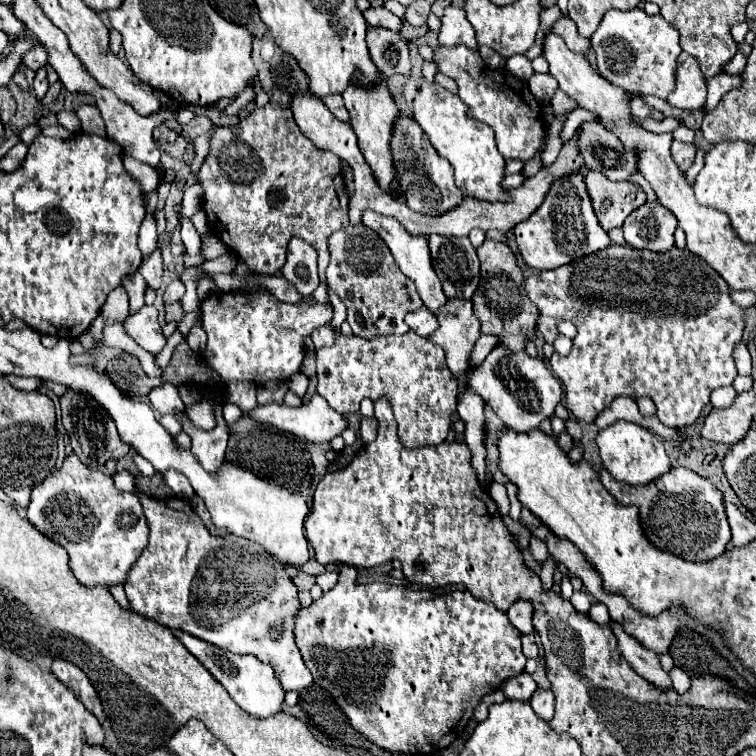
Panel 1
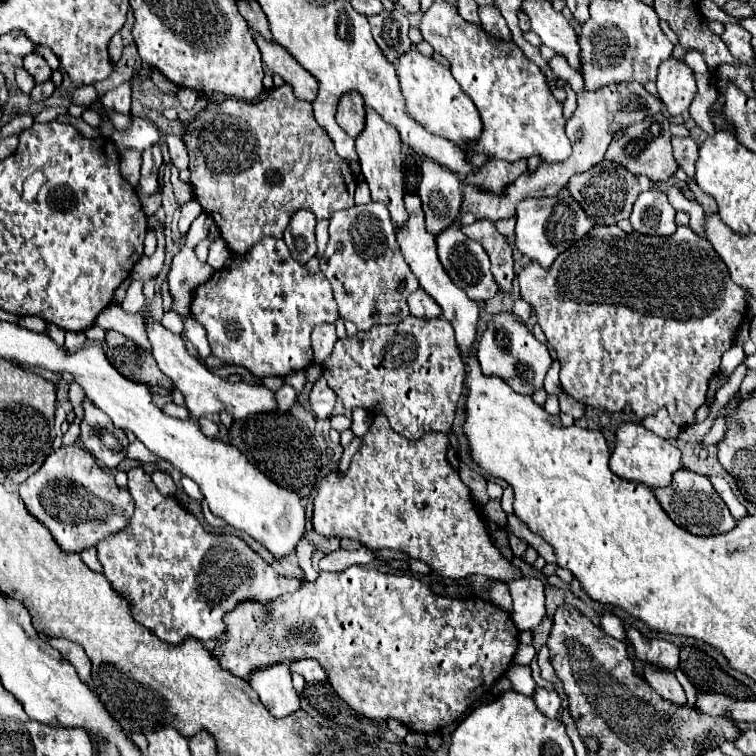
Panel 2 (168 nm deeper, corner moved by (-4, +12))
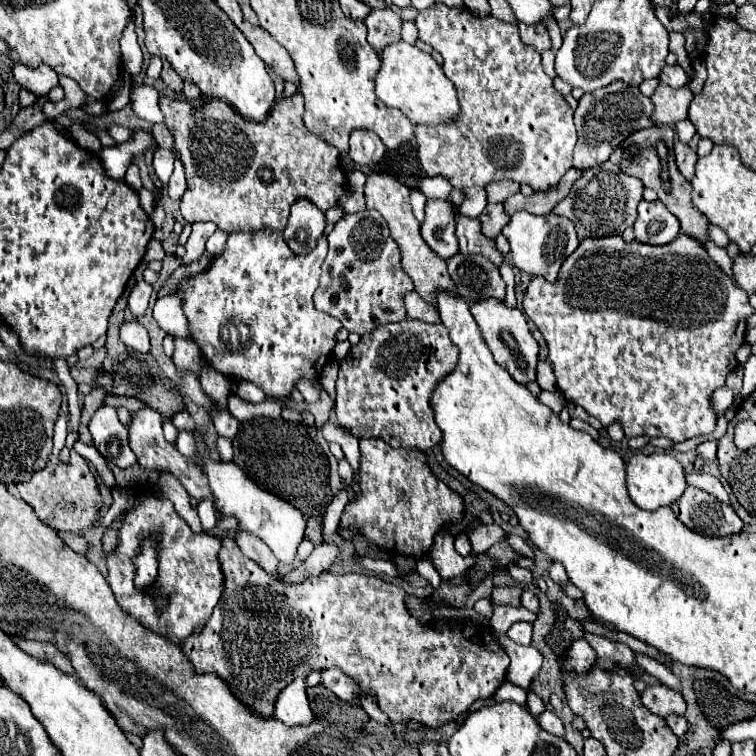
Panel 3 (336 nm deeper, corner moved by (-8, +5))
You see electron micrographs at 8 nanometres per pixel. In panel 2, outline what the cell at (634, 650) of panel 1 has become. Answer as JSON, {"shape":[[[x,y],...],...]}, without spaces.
{"shape":[[[644,672],[644,678],[660,698],[664,698],[676,706],[686,704],[686,694],[684,694],[680,682],[676,680],[676,676],[664,676],[664,672]]]}

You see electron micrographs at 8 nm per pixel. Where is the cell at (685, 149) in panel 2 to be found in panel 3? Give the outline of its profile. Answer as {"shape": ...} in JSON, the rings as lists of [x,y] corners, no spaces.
{"shape":[[[676,141],[674,145],[674,155],[676,155],[676,165],[680,169],[680,173],[690,181],[692,175],[696,173],[696,161],[698,161],[698,155],[696,151],[692,151],[686,143],[682,141]]]}

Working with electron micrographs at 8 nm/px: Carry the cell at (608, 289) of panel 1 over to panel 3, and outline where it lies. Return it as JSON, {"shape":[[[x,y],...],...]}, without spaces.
{"shape":[[[610,235],[600,239],[584,239],[578,249],[562,263],[560,275],[554,283],[548,283],[544,277],[532,277],[530,285],[526,289],[524,301],[522,301],[524,313],[536,323],[540,333],[544,335],[548,343],[548,359],[554,365],[554,375],[560,393],[574,401],[576,405],[584,407],[590,415],[598,417],[602,427],[608,427],[614,421],[622,423],[622,429],[626,437],[636,435],[648,435],[648,437],[668,437],[672,441],[686,441],[696,435],[710,435],[716,427],[716,413],[710,409],[710,395],[724,385],[728,373],[738,367],[736,361],[736,331],[742,339],[746,335],[746,319],[754,313],[752,305],[748,303],[748,295],[744,295],[744,289],[740,289],[720,267],[716,261],[710,259],[702,243],[696,243],[690,235],[680,235],[676,241],[668,245],[646,245],[640,241],[626,243],[622,235]]]}

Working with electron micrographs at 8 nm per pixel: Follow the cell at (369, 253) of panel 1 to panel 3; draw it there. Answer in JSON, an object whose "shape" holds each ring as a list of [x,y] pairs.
{"shape":[[[378,211],[344,215],[328,235],[328,257],[322,265],[320,287],[314,295],[318,311],[326,311],[342,321],[348,331],[368,335],[386,323],[406,319],[402,295],[414,291],[412,279],[400,265],[400,247],[390,237],[388,225]]]}

